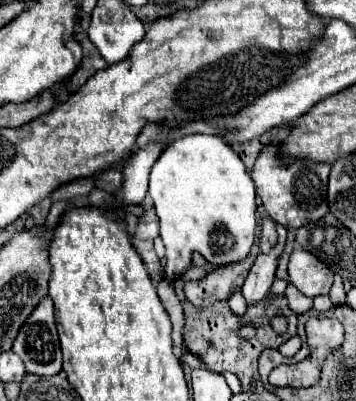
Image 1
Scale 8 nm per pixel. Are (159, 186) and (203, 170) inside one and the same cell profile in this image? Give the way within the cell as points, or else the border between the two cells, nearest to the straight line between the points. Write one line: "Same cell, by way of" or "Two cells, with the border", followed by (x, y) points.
Same cell, by way of (181, 191)

